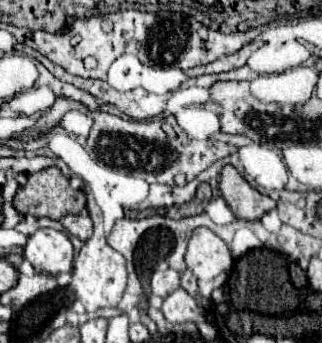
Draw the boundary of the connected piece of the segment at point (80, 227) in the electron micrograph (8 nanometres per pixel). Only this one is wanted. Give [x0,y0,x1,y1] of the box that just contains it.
[60,211,92,241]

